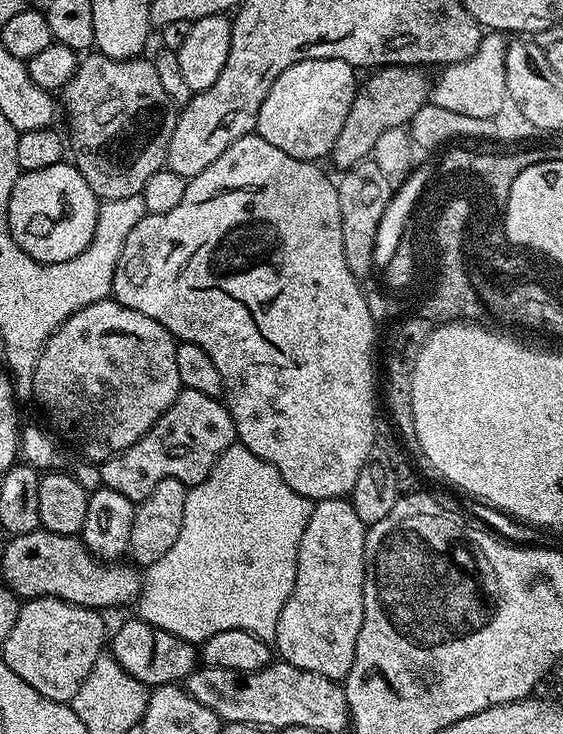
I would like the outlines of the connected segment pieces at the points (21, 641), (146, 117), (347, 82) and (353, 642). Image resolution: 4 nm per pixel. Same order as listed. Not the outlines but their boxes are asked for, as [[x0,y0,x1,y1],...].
[[2,596,106,704],[62,54,177,200],[255,60,358,161],[274,499,366,682]]

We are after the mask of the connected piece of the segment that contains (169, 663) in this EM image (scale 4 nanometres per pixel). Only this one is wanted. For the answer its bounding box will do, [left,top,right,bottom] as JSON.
[110,618,198,686]

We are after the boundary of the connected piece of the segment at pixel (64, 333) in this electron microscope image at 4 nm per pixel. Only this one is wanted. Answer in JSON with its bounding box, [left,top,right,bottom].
[32,298,181,462]

